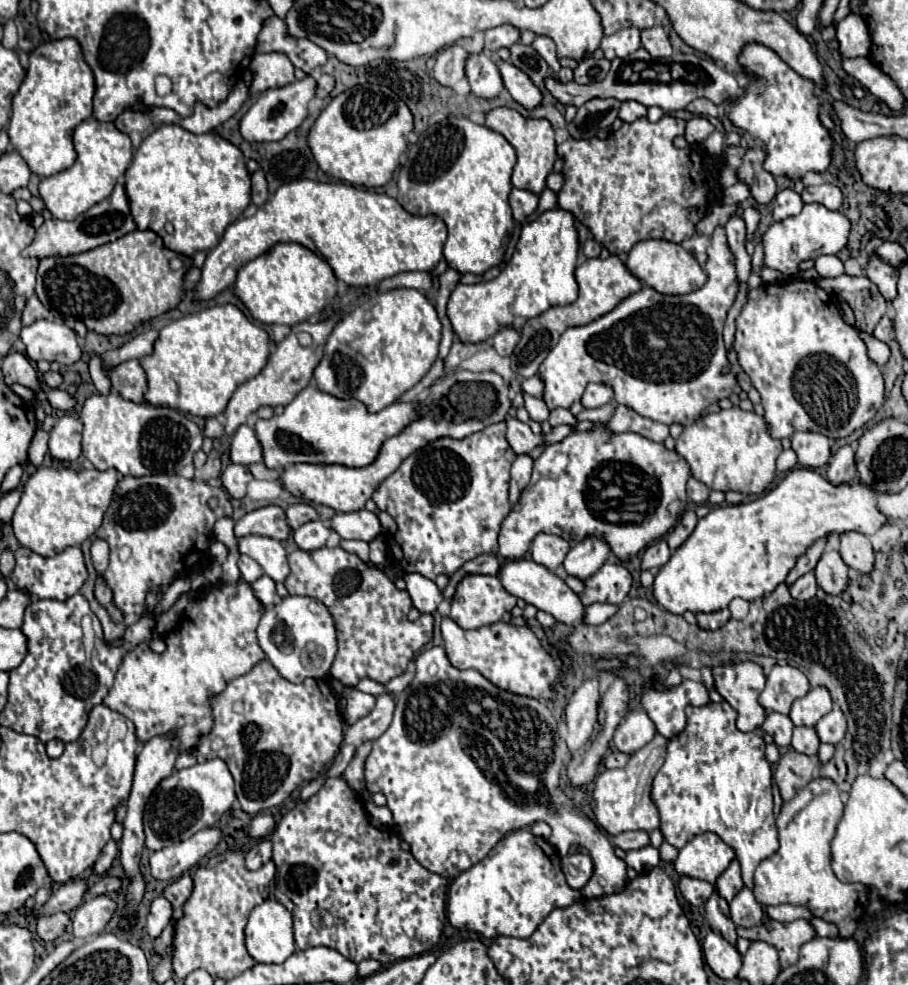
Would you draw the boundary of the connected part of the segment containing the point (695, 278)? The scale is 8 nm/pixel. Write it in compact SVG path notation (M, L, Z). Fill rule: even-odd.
M639 241L629 251L627 269L647 287L653 287L655 291L665 295L685 295L685 293L701 289L701 285L705 285L707 281L707 275L703 267L697 263L697 259L689 251L685 251L681 245L671 241Z

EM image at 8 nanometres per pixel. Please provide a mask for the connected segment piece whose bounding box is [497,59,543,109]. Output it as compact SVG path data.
M497 59L497 67L501 71L505 89L511 93L511 97L521 103L525 109L533 109L537 105L541 105L541 91L529 81L529 77L525 73L521 73L521 69L517 69L515 65Z

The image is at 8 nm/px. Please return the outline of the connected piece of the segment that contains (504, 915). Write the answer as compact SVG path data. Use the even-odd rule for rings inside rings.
M517 829L505 835L483 861L451 881L447 917L455 929L475 931L485 939L499 935L527 939L555 907L569 907L579 899L581 891L567 885L555 847L531 831Z

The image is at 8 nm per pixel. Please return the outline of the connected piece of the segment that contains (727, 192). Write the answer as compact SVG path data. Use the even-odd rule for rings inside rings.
M737 182L732 187L724 189L722 192L722 201L725 204L733 205L745 200L745 191L746 199L750 196L750 190L746 183ZM746 186L746 190L745 190Z

